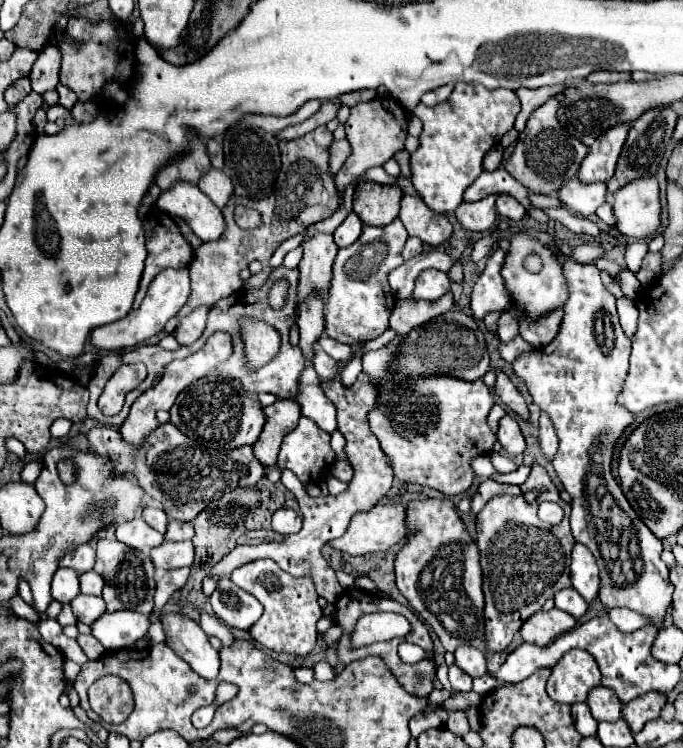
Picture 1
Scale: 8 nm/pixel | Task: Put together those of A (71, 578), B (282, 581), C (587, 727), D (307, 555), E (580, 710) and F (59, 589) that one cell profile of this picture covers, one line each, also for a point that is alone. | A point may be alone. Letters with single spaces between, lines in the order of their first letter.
A F
B
C E
D

